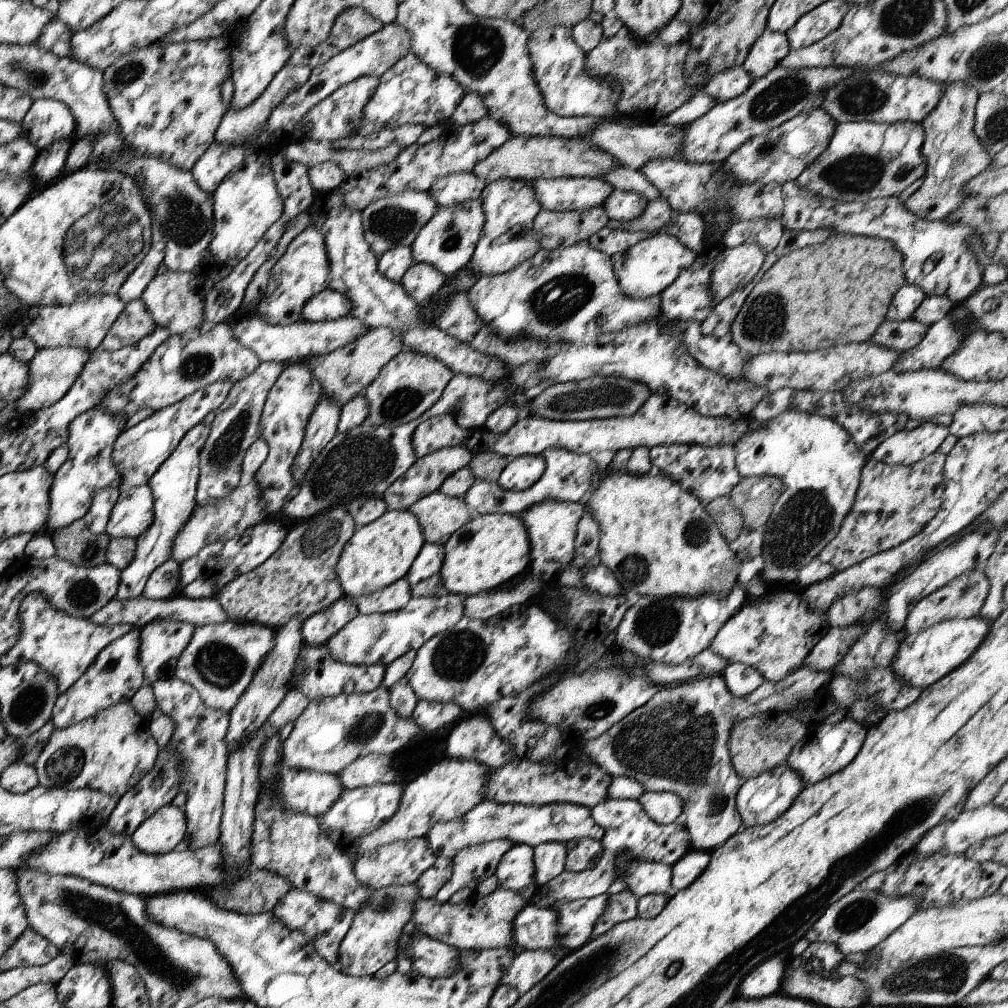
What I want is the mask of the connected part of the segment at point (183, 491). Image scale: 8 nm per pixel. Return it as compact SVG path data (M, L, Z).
M204 422L196 424L192 430L188 430L184 434L184 438L176 446L176 450L163 464L160 464L160 468L148 480L148 486L150 486L154 498L154 521L148 530L142 532L136 539L134 558L121 571L120 585L114 600L134 600L134 598L142 596L150 574L162 562L166 562L168 558L172 557L174 538L178 536L180 528L188 522L190 514L194 512L194 508L197 506L196 494L200 473L200 454L209 435L210 427L208 425Z

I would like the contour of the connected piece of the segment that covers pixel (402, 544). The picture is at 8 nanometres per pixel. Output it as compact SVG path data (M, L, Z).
M390 510L371 524L358 527L340 554L336 576L340 580L344 596L357 601L362 596L384 590L405 578L412 562L425 544L424 534L418 520L408 510Z

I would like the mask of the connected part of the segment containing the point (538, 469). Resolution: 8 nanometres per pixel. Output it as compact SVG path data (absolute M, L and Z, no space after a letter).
M541 455L520 456L509 459L498 484L506 491L524 492L536 484L544 472L545 463Z

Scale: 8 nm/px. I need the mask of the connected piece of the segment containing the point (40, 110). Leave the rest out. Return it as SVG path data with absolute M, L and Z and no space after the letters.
M56 99L34 100L22 120L22 136L36 149L44 150L52 142L66 140L75 133L75 121L64 102Z

